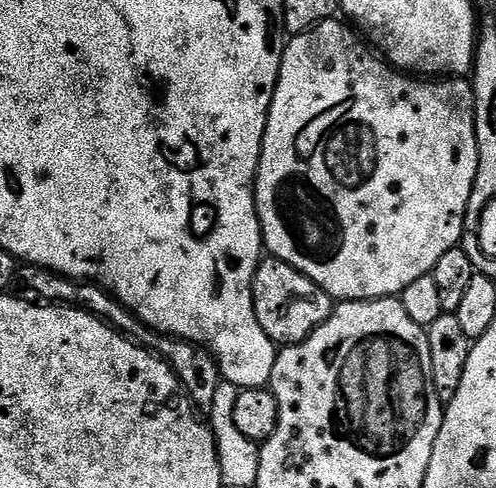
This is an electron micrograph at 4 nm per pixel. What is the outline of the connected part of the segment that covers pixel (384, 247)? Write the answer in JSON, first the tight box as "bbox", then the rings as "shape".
{"bbox":[255,18,479,302],"shape":[[[337,18],[324,20],[322,24],[308,28],[306,32],[292,37],[286,43],[277,89],[269,107],[261,147],[261,164],[257,168],[255,185],[257,216],[261,219],[261,239],[268,255],[295,266],[295,270],[314,280],[337,302],[378,300],[384,296],[397,298],[402,290],[415,282],[415,278],[430,275],[435,262],[439,262],[439,258],[443,258],[447,250],[460,245],[461,235],[465,233],[465,211],[469,205],[471,190],[475,186],[475,174],[479,170],[472,83],[465,78],[441,78],[436,82],[414,78],[412,75],[402,74],[376,55],[365,56],[364,47],[366,45],[362,37],[348,23]]]}

